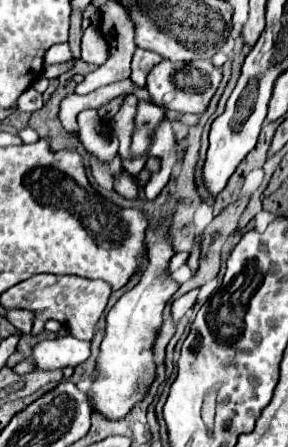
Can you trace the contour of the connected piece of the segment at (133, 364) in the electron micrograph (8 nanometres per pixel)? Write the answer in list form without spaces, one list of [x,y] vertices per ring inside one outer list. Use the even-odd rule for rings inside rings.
[[[160,225],[154,231],[146,233],[146,247],[150,263],[140,283],[132,291],[122,295],[106,315],[106,335],[100,347],[98,375],[94,379],[90,397],[92,407],[96,407],[108,419],[124,417],[130,407],[142,399],[142,395],[154,381],[156,367],[152,361],[152,343],[158,327],[162,325],[162,309],[178,289],[178,283],[172,277],[162,279],[168,261],[174,255],[166,239],[166,225]]]

